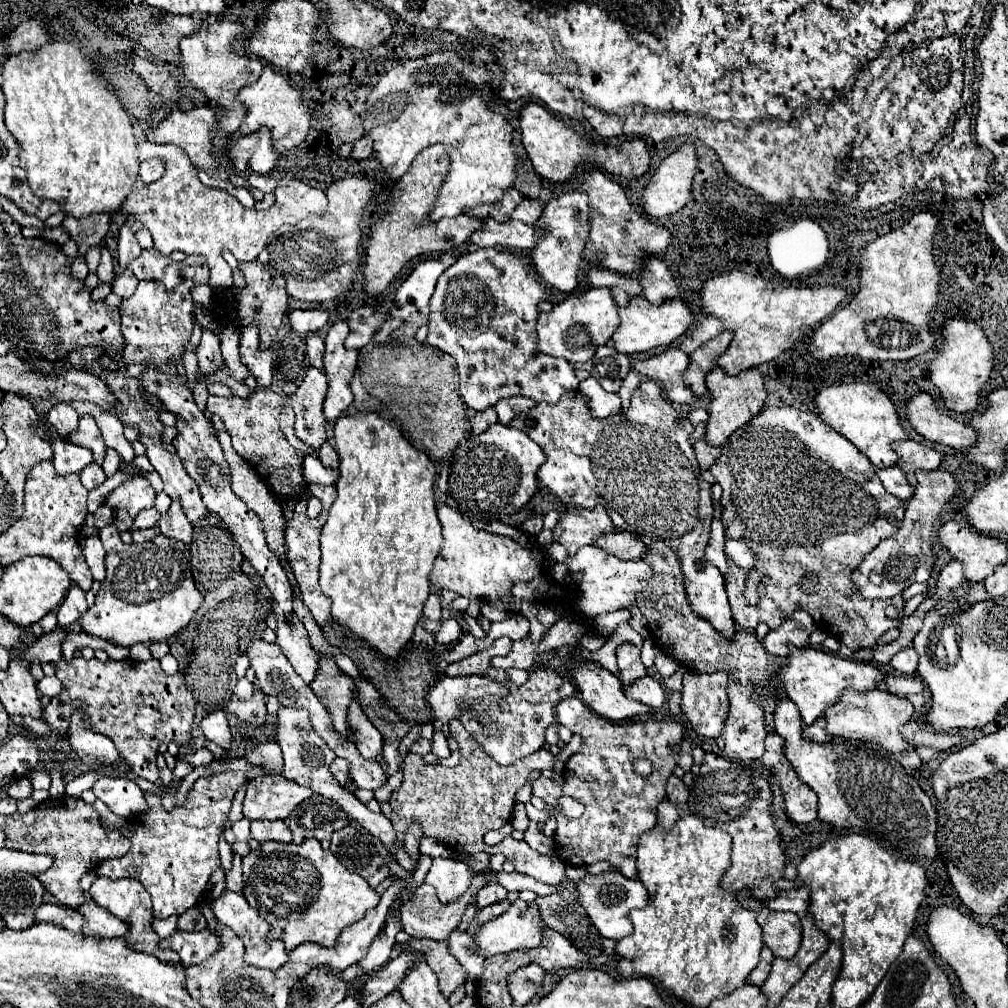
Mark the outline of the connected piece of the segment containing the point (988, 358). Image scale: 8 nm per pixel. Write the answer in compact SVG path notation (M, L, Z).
M949 319L943 325L943 347L929 363L929 381L939 389L945 409L955 413L969 413L979 405L981 389L987 383L993 369L993 347L987 341L985 331L965 319Z

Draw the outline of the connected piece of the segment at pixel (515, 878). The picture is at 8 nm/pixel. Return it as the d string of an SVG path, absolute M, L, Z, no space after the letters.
M513 871L513 873L497 873L497 883L501 887L505 887L507 891L525 891L525 889L529 889L529 891L535 891L537 895L541 895L541 897L551 893L551 885L541 883L541 881L533 879L533 877L521 875L517 871Z

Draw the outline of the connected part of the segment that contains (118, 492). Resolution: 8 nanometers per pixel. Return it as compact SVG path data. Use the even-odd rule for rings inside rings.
M135 475L127 479L117 489L113 489L105 499L107 507L115 511L123 509L131 517L137 517L139 511L153 507L153 503L155 503L155 489L143 475Z

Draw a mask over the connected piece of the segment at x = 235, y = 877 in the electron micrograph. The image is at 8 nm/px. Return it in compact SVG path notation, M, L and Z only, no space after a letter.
M233 855L233 865L227 871L227 889L231 891L243 891L243 881L241 881L241 855Z

